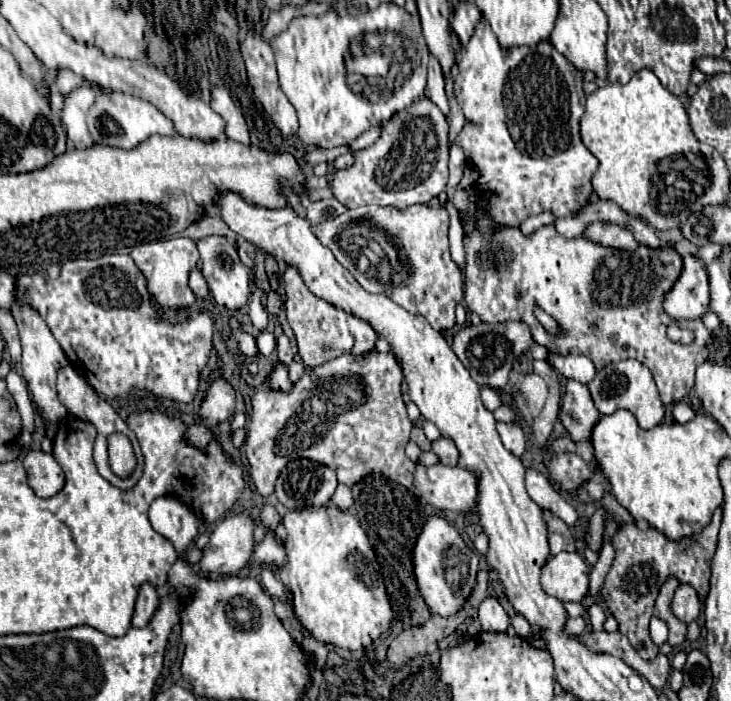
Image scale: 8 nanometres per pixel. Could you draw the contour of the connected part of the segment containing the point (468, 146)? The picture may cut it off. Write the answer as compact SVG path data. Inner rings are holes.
M481 18L477 24L469 44L461 52L457 66L459 72L455 78L455 98L467 118L467 124L457 136L457 144L465 150L469 162L473 162L481 172L477 190L491 194L491 216L479 214L477 228L487 230L491 224L519 226L525 218L543 210L551 210L557 218L561 218L583 208L593 194L591 176L599 164L579 138L579 120L585 110L583 72L577 70L563 54L559 54L551 42L539 42L533 48L501 48L485 18Z

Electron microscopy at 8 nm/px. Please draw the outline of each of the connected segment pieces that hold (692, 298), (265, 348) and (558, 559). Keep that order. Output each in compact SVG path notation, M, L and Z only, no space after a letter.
M695 256L683 258L683 270L663 298L663 310L675 320L695 320L709 310L709 284L705 264Z
M263 330L259 336L257 336L257 348L263 356L271 356L271 352L275 352L277 348L277 338L273 332L269 330Z
M577 552L551 556L543 566L541 586L561 602L583 602L589 590L589 564Z

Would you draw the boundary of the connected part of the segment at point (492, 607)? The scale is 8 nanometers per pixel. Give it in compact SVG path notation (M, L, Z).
M485 598L479 606L479 622L485 632L505 632L509 628L509 616L495 598Z

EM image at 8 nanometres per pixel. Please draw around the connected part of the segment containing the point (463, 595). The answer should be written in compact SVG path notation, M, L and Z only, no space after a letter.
M431 516L417 538L413 550L413 564L415 564L415 578L419 584L419 592L425 598L429 610L443 618L457 614L473 592L477 566L479 566L477 554L461 540L457 530L443 518Z

